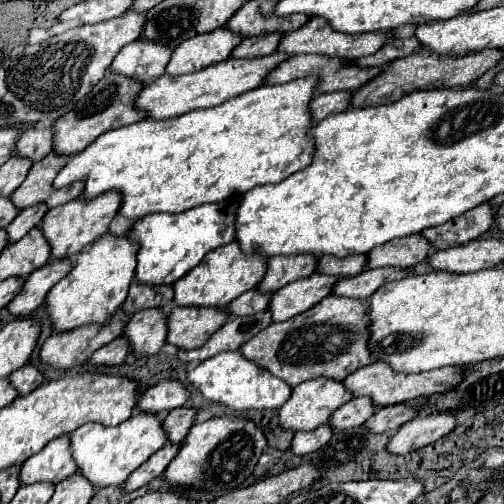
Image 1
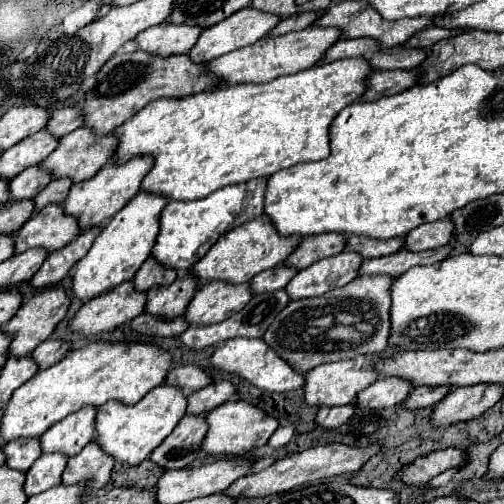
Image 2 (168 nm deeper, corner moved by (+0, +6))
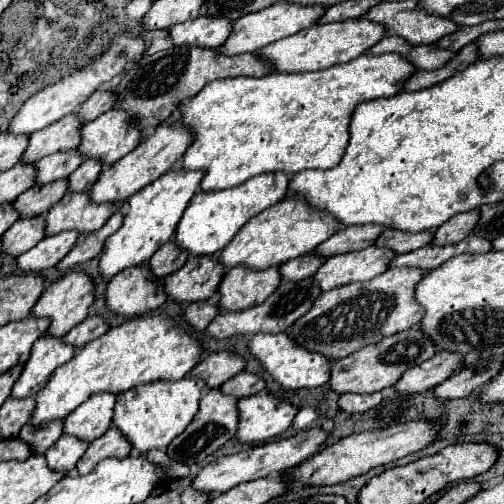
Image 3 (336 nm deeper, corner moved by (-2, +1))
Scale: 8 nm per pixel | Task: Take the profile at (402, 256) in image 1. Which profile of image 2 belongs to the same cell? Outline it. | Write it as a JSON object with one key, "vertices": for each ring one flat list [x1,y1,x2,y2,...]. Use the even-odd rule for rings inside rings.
{"vertices":[[444,218,440,222,430,222,428,226,418,226,416,230,412,230,412,234,404,236,404,240,406,240,404,250,422,252,422,250,446,246,452,238,452,232,454,232,454,228,452,228,450,218]]}

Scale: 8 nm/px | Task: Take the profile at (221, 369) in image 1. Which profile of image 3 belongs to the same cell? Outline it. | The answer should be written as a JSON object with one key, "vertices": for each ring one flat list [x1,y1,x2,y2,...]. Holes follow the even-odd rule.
{"vertices":[[286,333,278,335,254,335,248,341,248,351,258,359,258,363,264,367,266,373,272,375,272,379,284,387,284,389,310,389,320,387,328,381,330,375,330,361,318,353,308,353,306,349,294,345,294,341]]}

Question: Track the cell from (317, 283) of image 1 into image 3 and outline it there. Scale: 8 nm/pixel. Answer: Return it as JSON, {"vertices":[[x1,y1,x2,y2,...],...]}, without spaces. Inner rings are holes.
{"vertices":[[372,245,356,253,344,253,326,259,326,263,318,269,318,273,312,279,320,287,320,291,330,291,352,281,370,281,372,277,388,269,386,263,390,263,392,257,392,251,382,251]]}

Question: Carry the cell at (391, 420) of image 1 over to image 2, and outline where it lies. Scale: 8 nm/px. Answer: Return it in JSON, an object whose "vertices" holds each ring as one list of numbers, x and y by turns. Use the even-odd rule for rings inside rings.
{"vertices":[[418,386,418,388,412,390,412,394,404,402,404,406,410,408,410,410,434,406,434,404,438,404,450,392,450,388,452,386]]}

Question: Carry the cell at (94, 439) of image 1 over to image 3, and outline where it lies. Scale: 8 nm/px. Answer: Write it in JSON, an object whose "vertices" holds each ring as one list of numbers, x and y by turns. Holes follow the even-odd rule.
{"vertices":[[190,377,176,383,150,383,150,387,134,387,134,391,126,391,126,395,116,397,112,425,140,455,146,455,152,449,168,447,170,441,176,439,194,419,202,387,204,385,198,379]]}

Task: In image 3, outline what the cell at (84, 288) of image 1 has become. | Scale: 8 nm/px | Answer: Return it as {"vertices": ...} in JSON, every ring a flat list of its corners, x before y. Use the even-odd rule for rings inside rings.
{"vertices":[[170,169,160,179,146,185,142,191,134,193,128,199,128,205,124,209,126,215,124,215,122,227,104,241,104,247,98,255,100,275,106,281,110,281,114,275,118,275,124,269,148,263,150,255,154,255,154,251,158,251,164,243,172,239,174,227,178,225,182,211,186,209,188,201,196,191,198,191,198,175,194,173,178,175,178,171]]}

